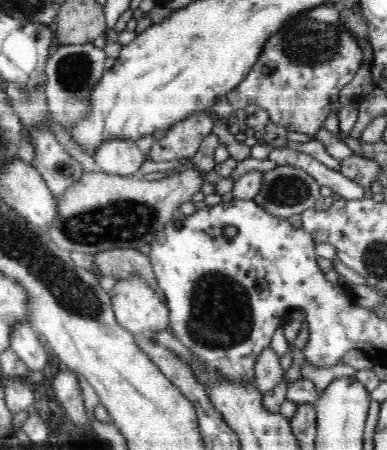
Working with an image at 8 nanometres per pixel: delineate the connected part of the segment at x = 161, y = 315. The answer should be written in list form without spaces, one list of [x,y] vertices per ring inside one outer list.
[[[133,274],[117,282],[108,294],[117,322],[138,338],[168,327],[167,304],[141,276]]]

